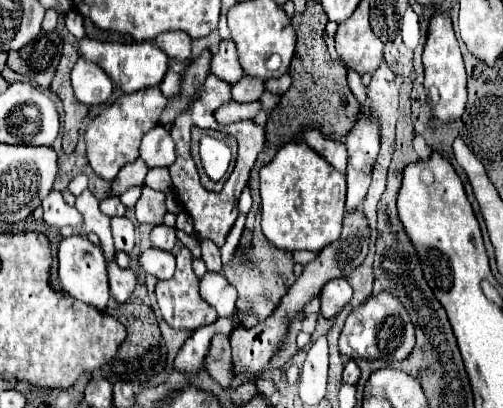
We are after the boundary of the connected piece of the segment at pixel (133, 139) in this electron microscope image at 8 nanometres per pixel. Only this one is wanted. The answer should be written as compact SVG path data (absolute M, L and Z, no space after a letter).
M158 86L144 88L132 94L120 96L114 104L106 106L86 128L84 140L86 140L86 156L90 160L90 166L98 176L104 180L114 180L118 170L126 166L128 162L134 162L138 158L138 148L142 136L158 126L158 118L162 116L162 110L166 108L166 98L162 96Z

